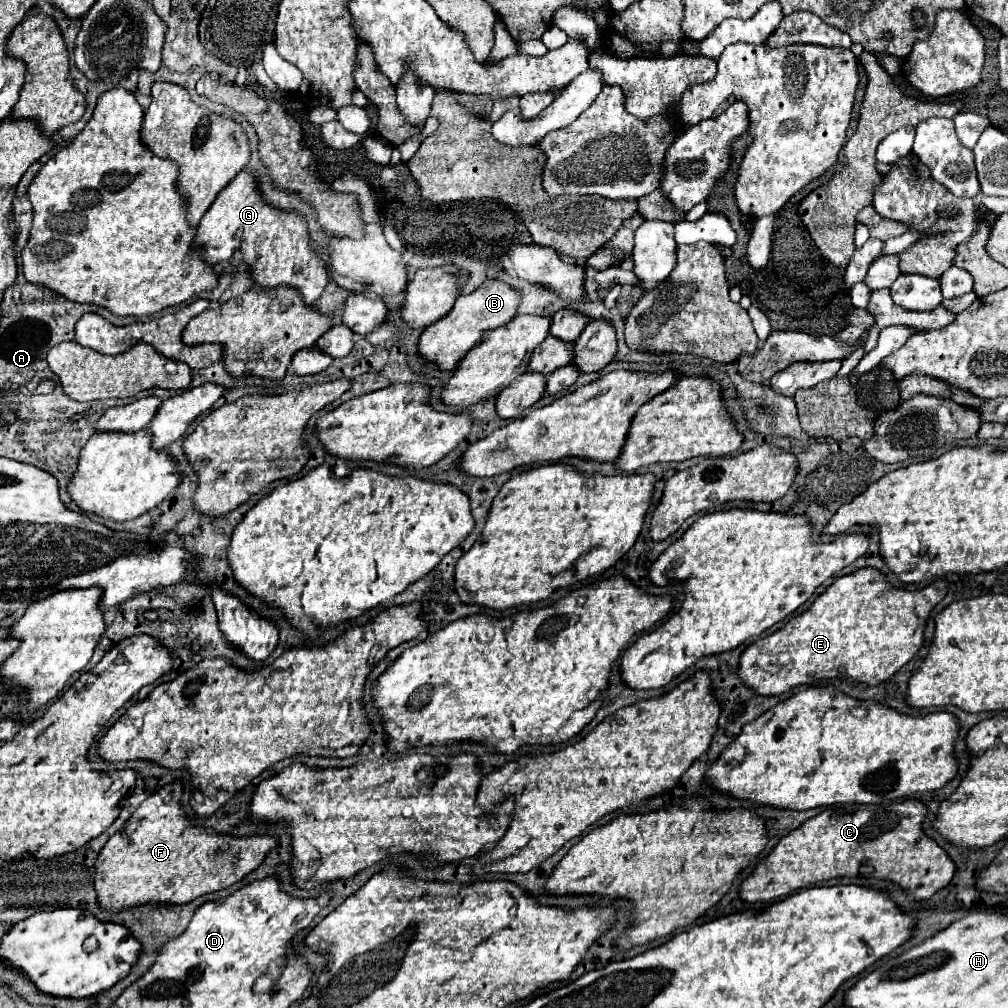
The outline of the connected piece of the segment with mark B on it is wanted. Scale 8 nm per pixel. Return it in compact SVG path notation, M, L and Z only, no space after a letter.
M486 280L472 294L460 296L454 308L444 318L426 326L418 342L418 352L424 356L424 360L436 362L442 370L452 370L464 358L464 354L476 342L480 342L482 332L498 328L516 316L520 300L522 300L520 290L516 290L514 286L500 280Z

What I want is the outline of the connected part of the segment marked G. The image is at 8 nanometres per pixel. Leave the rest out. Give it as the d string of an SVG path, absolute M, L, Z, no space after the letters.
M246 168L244 172L240 172L240 176L236 176L236 180L232 180L232 184L228 184L228 188L224 188L224 192L220 192L220 200L216 200L212 208L208 208L208 212L204 214L204 220L200 220L198 224L198 236L194 242L204 246L204 260L208 260L210 264L228 262L234 252L244 252L244 262L252 266L254 270L252 276L260 288L276 288L284 284L296 286L302 290L306 304L314 304L328 284L328 270L324 268L324 264L320 264L320 256L316 256L316 246L308 236L306 216L296 210L276 208L270 202L266 202L258 186L256 174Z

